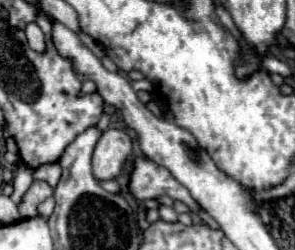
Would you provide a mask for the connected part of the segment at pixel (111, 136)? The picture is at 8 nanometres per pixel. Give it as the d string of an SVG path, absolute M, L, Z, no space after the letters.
M106 129L98 139L92 155L92 173L98 181L114 179L128 155L132 153L132 141L122 129Z

